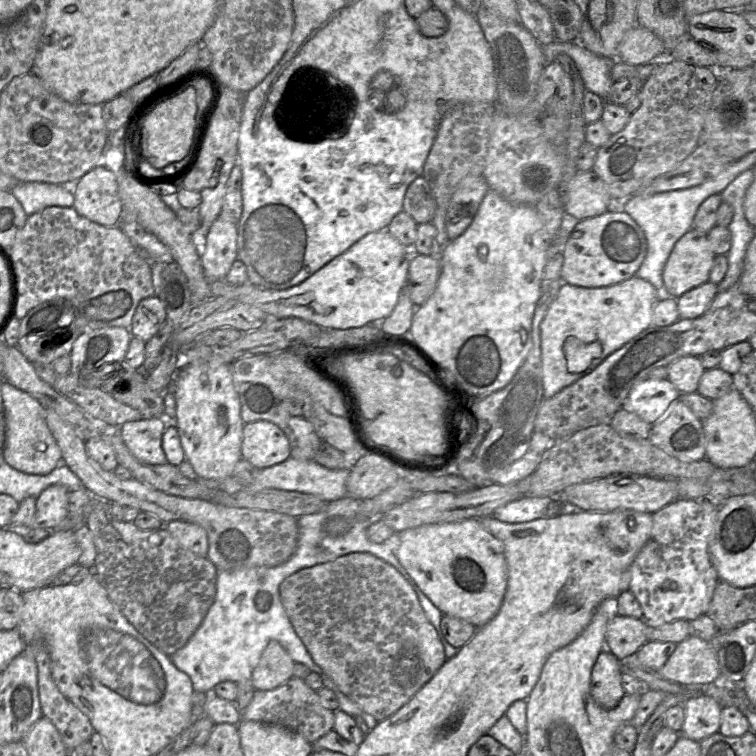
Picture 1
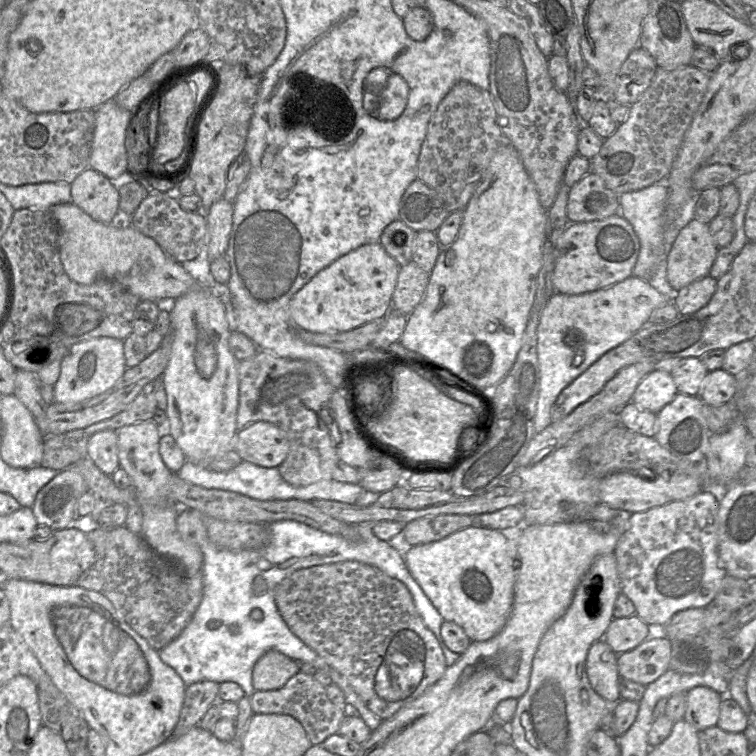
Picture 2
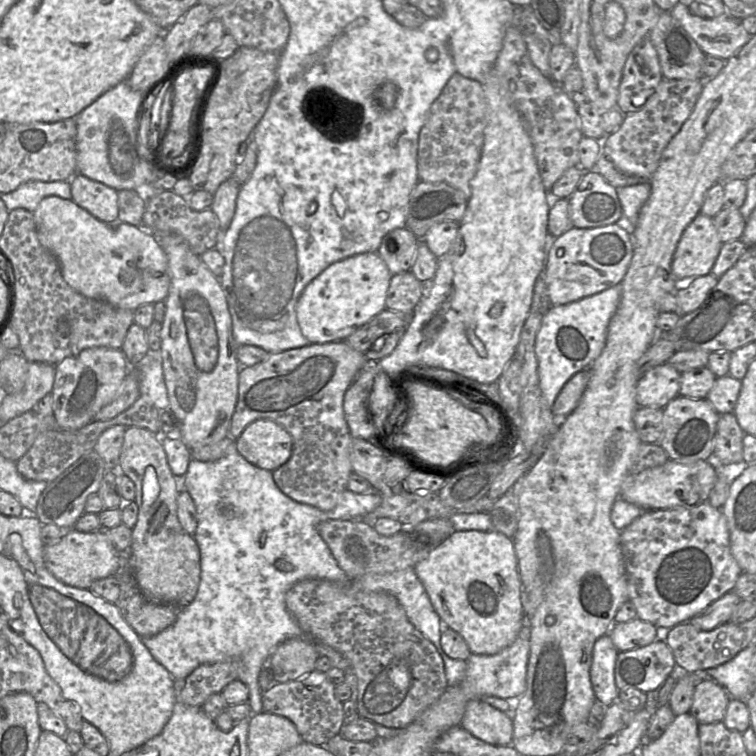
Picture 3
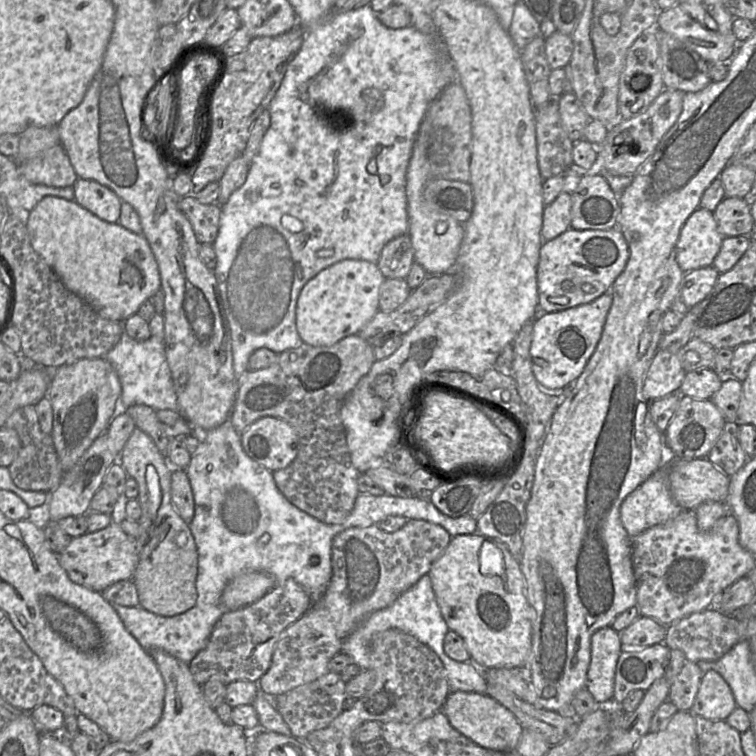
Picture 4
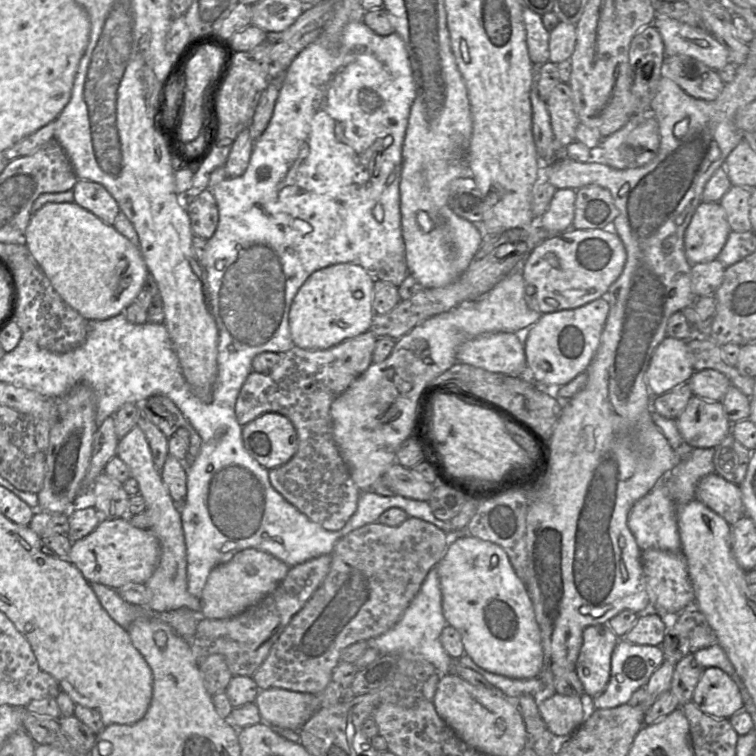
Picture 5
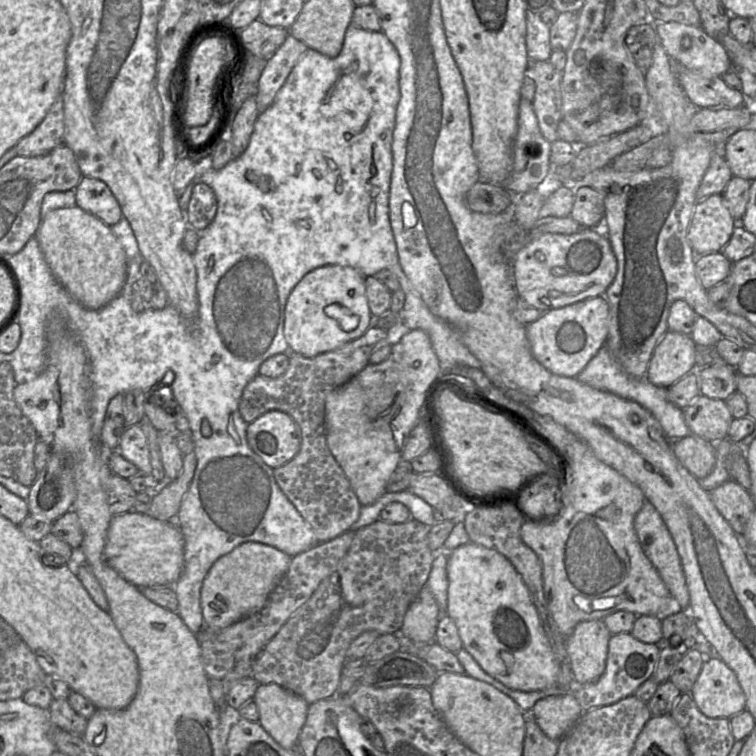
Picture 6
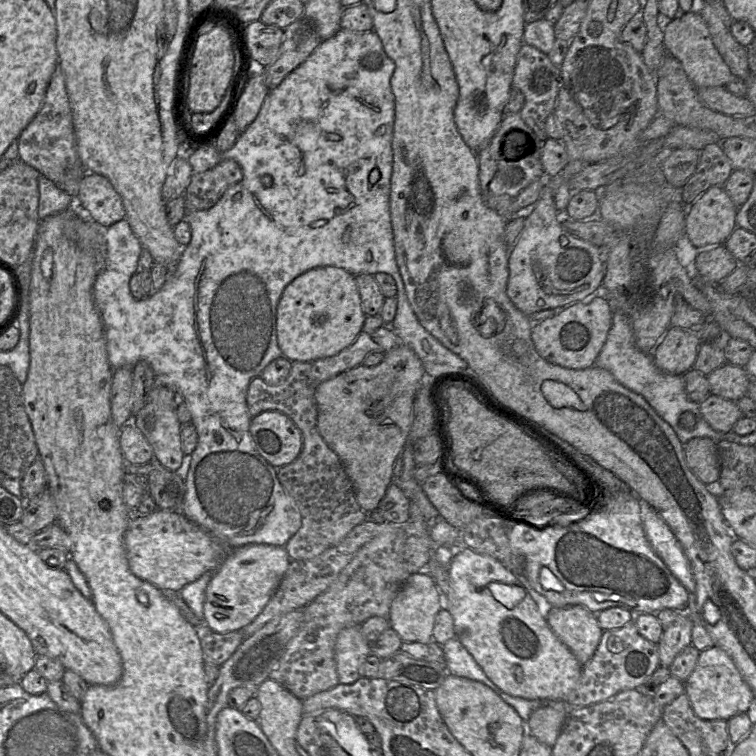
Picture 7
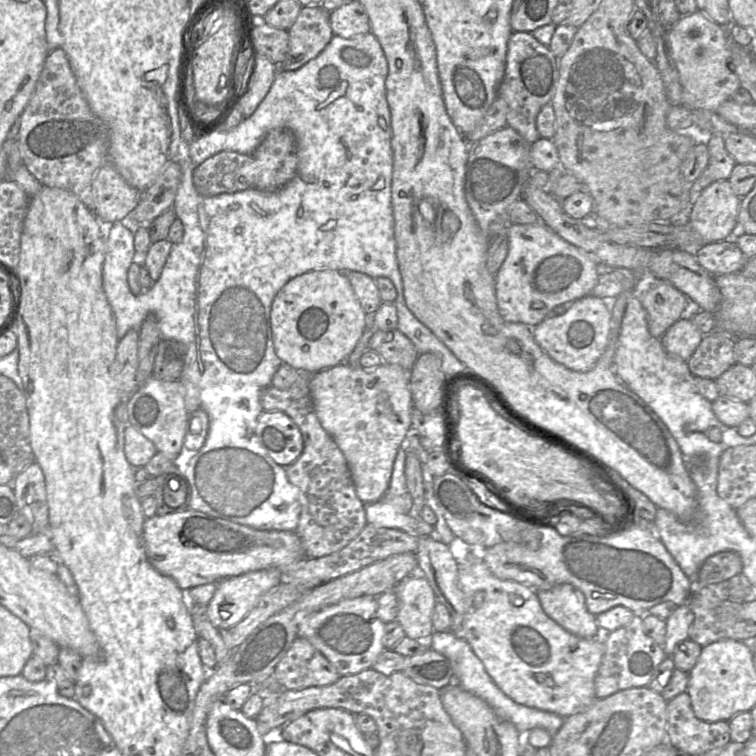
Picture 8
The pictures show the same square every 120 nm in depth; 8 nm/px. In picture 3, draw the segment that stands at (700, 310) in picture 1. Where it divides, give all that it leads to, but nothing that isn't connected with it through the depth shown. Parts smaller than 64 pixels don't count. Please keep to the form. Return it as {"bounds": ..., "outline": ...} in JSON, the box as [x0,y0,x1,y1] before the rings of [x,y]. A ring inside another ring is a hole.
{"bounds":[676,273,718,314],"outline":[[[709,273],[681,282],[681,287],[677,290],[676,299],[683,314],[699,308],[710,291],[716,286],[717,281],[718,278]]]}

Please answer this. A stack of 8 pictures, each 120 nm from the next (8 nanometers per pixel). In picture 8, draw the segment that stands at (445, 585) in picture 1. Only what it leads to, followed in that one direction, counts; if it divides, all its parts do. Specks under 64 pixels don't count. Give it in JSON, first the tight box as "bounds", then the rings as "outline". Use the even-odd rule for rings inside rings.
{"bounds":[458,553,605,718],"outline":[[[468,553],[467,561],[459,566],[458,579],[465,596],[465,612],[460,628],[460,638],[467,641],[474,654],[482,662],[488,675],[506,696],[518,704],[551,712],[563,718],[583,712],[598,700],[595,696],[594,681],[604,654],[603,634],[605,633],[598,628],[598,636],[590,639],[569,633],[545,614],[537,597],[537,591],[515,581],[497,578],[490,572],[483,560],[474,558],[470,553]]]}

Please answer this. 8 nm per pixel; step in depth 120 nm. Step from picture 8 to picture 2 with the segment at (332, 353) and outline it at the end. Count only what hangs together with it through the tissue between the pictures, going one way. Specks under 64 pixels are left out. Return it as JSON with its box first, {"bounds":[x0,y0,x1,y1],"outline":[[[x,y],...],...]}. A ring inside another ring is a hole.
{"bounds":[289,242,400,333],"outline":[[[379,242],[362,245],[321,270],[293,296],[289,303],[290,319],[298,329],[305,331],[339,333],[355,329],[379,318],[385,318],[392,308],[392,295],[400,268]]]}

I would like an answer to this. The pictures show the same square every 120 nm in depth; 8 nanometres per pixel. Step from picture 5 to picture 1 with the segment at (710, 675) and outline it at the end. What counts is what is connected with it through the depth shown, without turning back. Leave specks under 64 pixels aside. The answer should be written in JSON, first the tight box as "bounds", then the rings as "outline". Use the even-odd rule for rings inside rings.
{"bounds":[680,695,722,742],"outline":[[[696,695],[683,703],[684,723],[680,734],[697,742],[719,732],[722,707],[711,697]]]}

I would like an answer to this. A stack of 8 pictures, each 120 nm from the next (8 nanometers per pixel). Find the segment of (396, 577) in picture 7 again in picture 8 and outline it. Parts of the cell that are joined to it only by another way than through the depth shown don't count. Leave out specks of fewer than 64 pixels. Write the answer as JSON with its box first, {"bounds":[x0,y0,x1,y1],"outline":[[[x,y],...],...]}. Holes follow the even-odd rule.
{"bounds":[274,637,341,690],"outline":[[[301,637],[296,638],[277,664],[274,676],[282,690],[329,686],[341,677],[327,658]]]}

